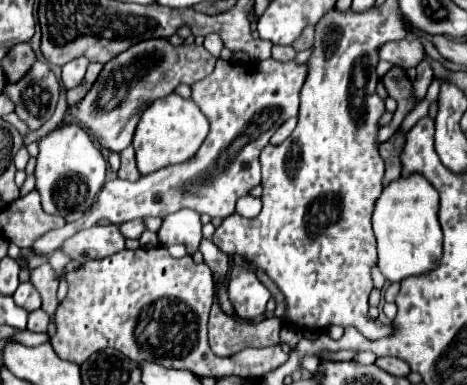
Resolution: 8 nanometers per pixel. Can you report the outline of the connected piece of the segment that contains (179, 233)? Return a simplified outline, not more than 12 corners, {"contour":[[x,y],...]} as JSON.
{"contour":[[192,210],[164,216],[162,246],[186,244],[188,254],[202,240],[200,216]]}

